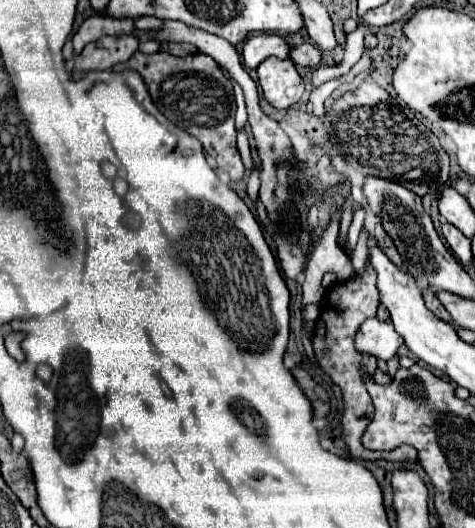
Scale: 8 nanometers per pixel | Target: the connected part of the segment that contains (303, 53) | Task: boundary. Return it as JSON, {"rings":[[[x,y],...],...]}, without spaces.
{"rings":[[[304,42],[304,44],[300,44],[300,48],[294,48],[290,52],[290,58],[296,64],[300,64],[300,66],[312,66],[312,68],[316,68],[320,64],[320,60],[322,60],[322,52],[314,44],[306,44]]]}

